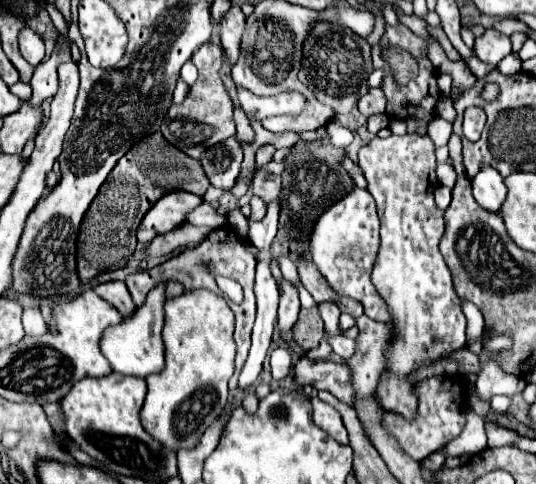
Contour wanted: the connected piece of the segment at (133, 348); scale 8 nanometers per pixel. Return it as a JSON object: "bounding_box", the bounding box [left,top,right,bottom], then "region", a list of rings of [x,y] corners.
{"bounding_box":[101,284,165,378],"region":[[[159,284],[149,292],[145,304],[137,308],[129,318],[123,318],[119,324],[109,326],[101,336],[101,352],[109,360],[113,372],[129,374],[145,378],[149,374],[155,374],[165,364],[165,346],[161,340],[163,330],[163,304],[165,304],[165,284]]]}

